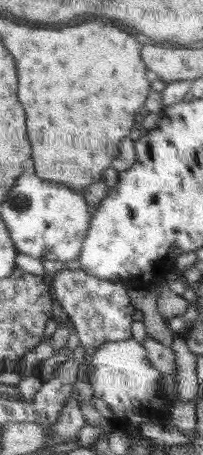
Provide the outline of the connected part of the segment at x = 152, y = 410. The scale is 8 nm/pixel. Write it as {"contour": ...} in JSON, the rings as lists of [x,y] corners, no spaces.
{"contour":[[[135,339],[108,342],[97,347],[86,379],[93,396],[104,400],[119,419],[129,420],[130,426],[165,422],[170,400],[162,393],[162,375],[150,365],[143,344]]]}

